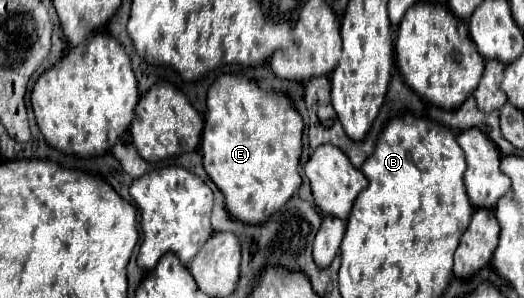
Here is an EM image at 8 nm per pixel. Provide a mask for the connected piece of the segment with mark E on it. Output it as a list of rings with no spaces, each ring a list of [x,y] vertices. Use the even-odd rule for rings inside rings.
[[[221,74],[207,92],[205,128],[201,136],[203,166],[225,196],[227,212],[245,222],[261,224],[277,212],[301,186],[297,172],[303,120],[289,94],[263,90],[255,80]]]

